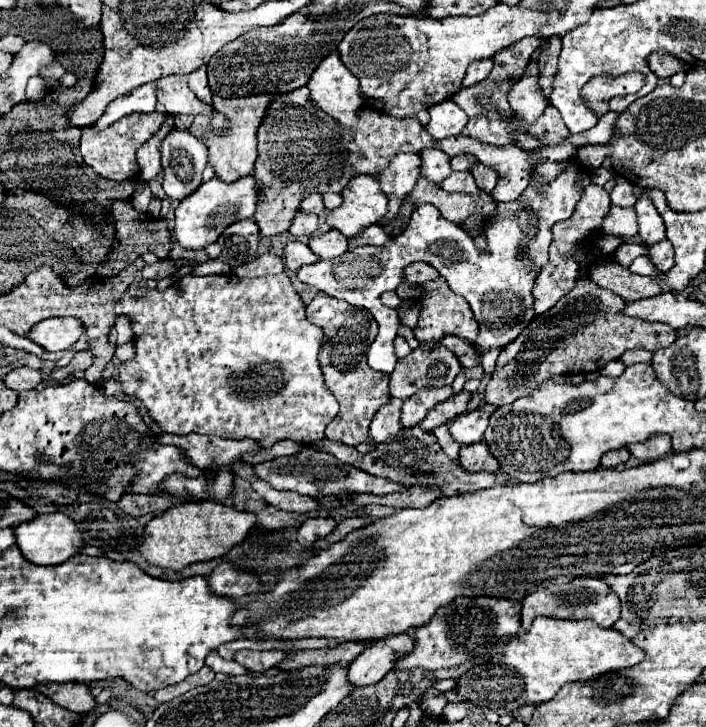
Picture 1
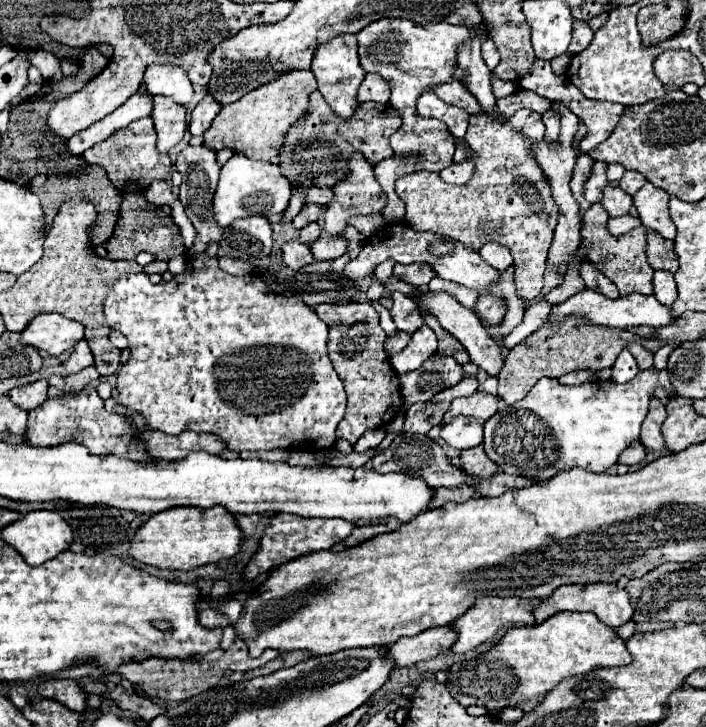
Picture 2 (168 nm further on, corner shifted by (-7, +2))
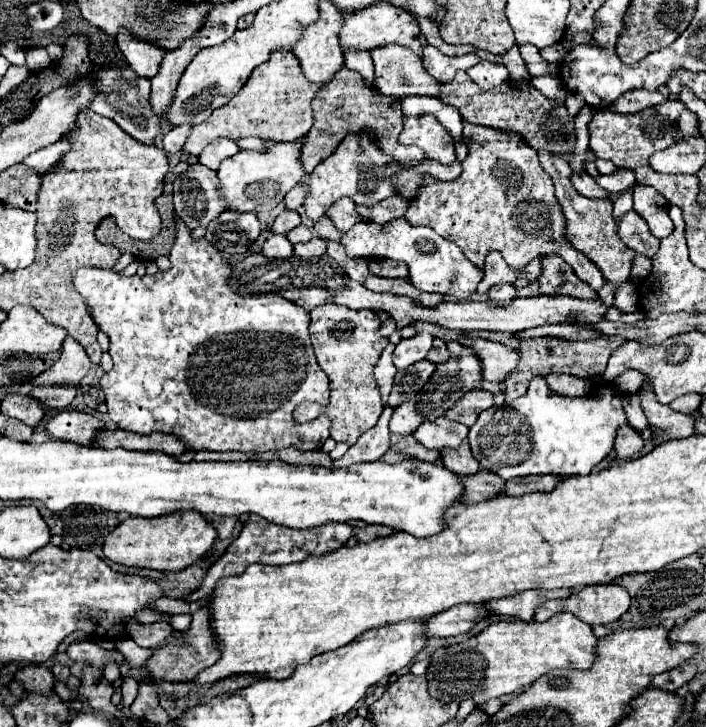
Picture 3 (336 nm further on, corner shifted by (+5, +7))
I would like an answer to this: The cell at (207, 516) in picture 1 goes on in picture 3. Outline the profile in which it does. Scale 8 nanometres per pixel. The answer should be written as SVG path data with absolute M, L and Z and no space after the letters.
M176 512L160 518L126 518L104 538L104 556L112 562L152 568L152 570L184 570L204 556L216 542L218 532L200 512Z

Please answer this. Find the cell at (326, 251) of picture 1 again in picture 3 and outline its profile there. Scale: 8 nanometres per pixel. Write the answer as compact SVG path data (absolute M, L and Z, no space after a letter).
M312 238L310 242L300 242L294 246L294 254L302 256L302 258L312 258L312 256L322 256L326 252L326 240L322 238Z

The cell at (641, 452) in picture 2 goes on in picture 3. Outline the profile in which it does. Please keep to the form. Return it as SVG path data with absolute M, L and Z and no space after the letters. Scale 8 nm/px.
M622 426L616 434L616 442L614 442L614 450L618 460L630 460L634 458L640 450L642 450L642 438L640 434L632 428L632 426Z

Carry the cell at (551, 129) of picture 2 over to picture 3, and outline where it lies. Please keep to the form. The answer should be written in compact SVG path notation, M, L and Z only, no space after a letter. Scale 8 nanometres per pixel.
M546 150L538 152L540 164L542 168L550 174L554 188L556 188L556 198L562 206L562 212L566 216L566 236L570 240L570 244L580 250L582 254L586 254L604 274L604 286L598 290L600 300L604 300L604 304L612 306L614 296L616 296L616 288L620 288L622 284L630 282L630 272L632 272L632 260L634 260L634 252L620 240L618 236L618 226L612 220L612 200L592 200L592 198L584 198L580 196L572 182L572 170L568 166L568 162L564 160L562 154L552 154Z

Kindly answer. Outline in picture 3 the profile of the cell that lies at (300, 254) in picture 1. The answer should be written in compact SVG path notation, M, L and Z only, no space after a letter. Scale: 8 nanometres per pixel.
M274 234L264 242L262 254L268 256L270 260L282 260L282 258L292 256L294 248L292 248L292 244L288 242L288 238L284 234Z

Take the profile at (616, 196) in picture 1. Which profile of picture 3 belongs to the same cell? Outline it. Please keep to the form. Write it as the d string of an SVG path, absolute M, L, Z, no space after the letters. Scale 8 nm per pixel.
M618 168L616 172L612 172L608 176L600 176L596 182L604 190L608 190L610 194L622 194L622 192L630 190L636 184L636 178L628 168Z

